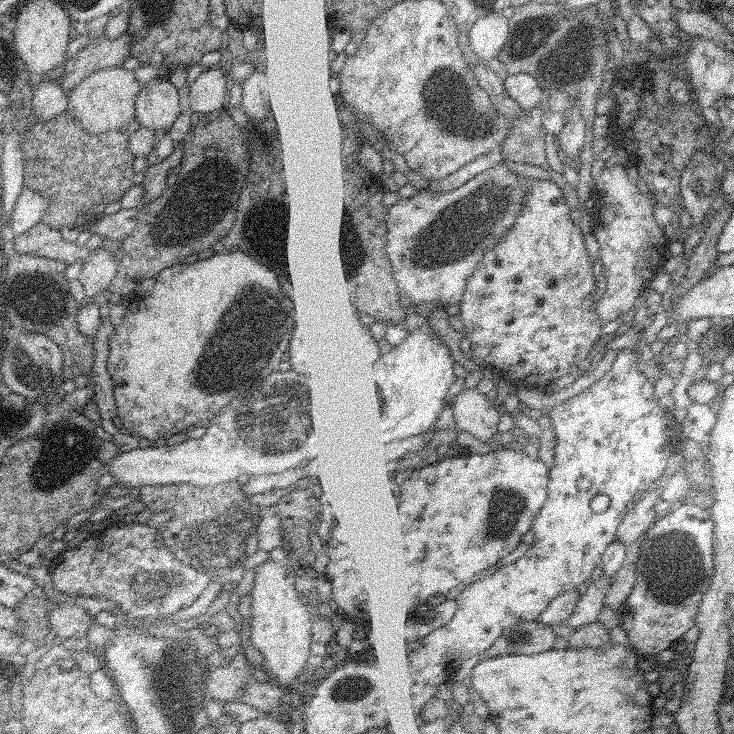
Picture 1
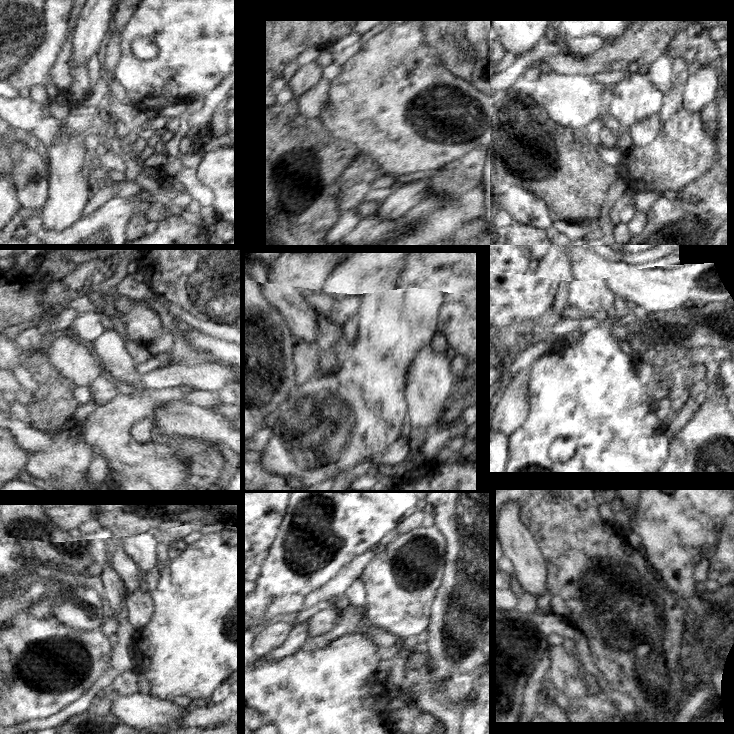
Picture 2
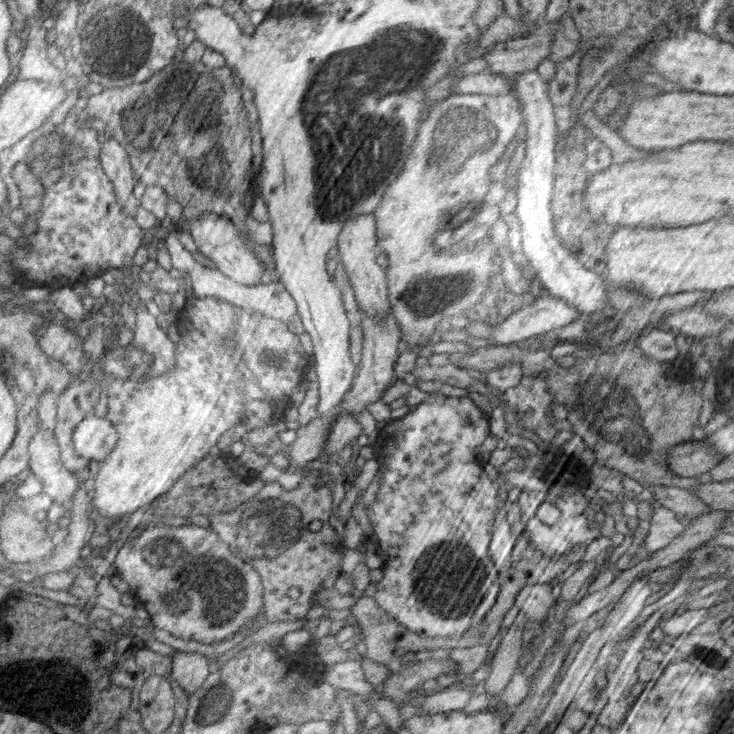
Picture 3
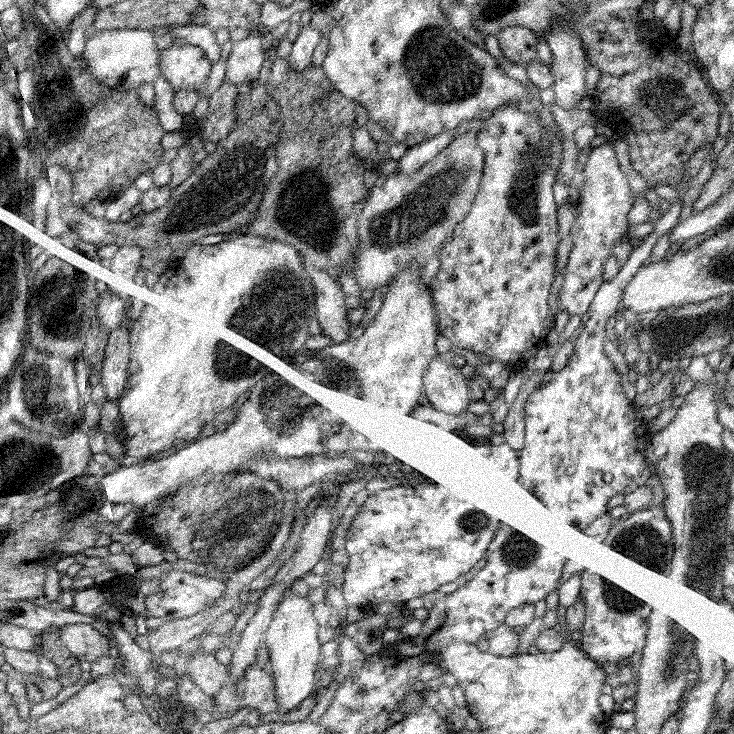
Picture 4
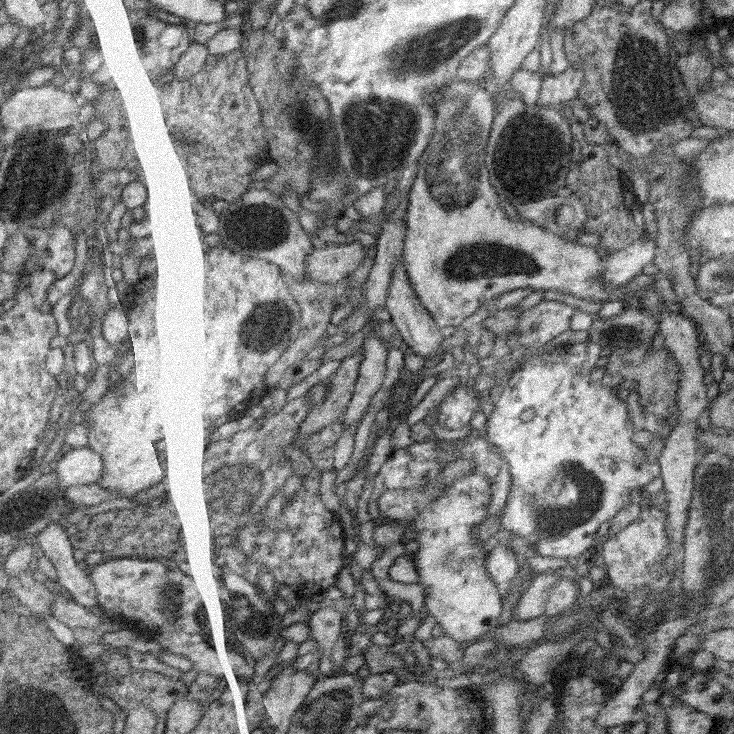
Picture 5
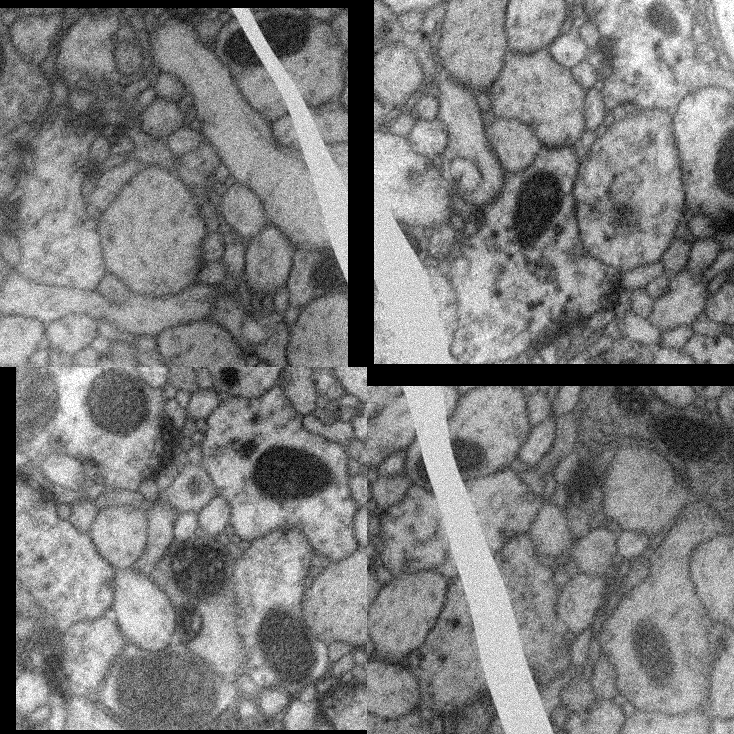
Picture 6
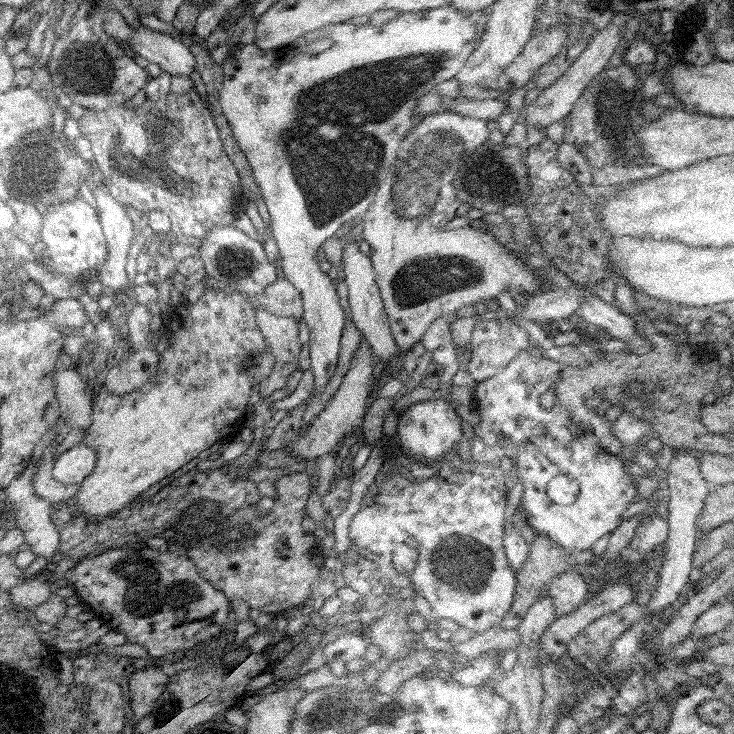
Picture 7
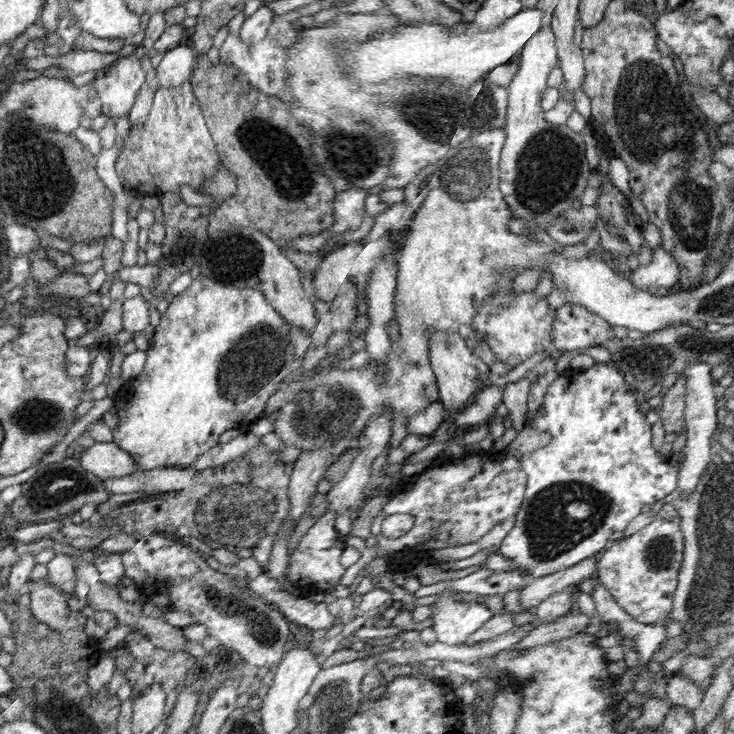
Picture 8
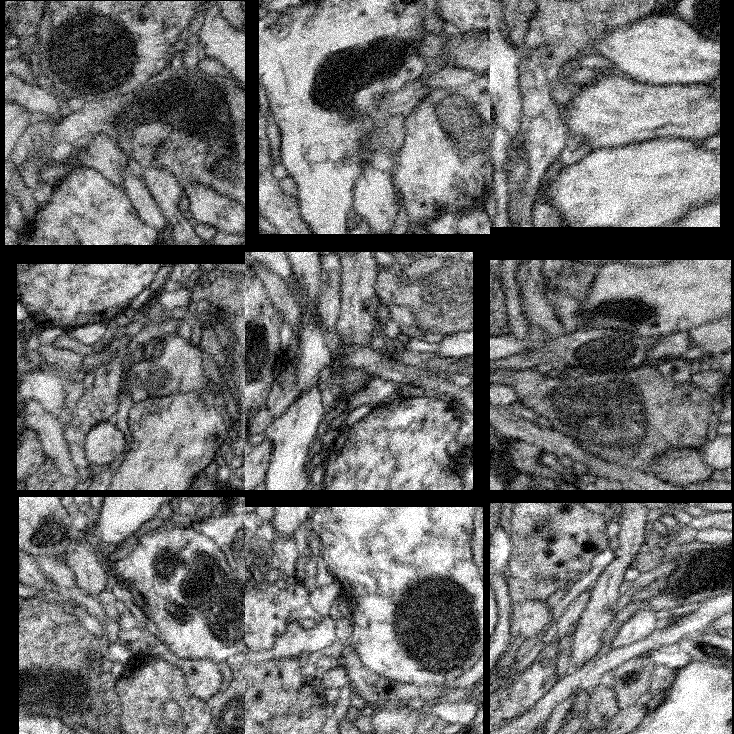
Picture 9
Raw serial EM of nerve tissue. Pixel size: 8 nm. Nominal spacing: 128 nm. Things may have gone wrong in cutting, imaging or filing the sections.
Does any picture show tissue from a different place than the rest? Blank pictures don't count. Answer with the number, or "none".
6

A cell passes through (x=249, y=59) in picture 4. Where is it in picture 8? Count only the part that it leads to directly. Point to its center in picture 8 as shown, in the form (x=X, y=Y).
(x=178, y=66)

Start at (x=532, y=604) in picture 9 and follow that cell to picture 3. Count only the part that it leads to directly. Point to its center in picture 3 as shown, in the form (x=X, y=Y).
(x=537, y=601)

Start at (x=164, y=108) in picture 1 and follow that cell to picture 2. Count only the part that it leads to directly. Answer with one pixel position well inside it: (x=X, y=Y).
(x=635, y=100)

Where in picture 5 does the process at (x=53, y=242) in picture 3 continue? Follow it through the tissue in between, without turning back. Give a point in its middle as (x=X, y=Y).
(x=56, y=248)

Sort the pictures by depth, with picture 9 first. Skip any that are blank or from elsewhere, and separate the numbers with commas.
9, 3, 7, 5, 8, 2, 4, 1

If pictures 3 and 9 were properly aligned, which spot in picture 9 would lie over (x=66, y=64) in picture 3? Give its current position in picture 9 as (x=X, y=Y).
(x=44, y=80)

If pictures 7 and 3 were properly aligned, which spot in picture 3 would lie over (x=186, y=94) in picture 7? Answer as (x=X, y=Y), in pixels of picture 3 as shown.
(x=218, y=66)

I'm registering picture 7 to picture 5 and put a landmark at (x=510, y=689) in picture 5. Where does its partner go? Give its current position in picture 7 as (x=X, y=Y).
(x=527, y=693)

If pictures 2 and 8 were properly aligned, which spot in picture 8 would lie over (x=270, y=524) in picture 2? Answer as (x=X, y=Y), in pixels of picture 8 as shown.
(x=510, y=512)

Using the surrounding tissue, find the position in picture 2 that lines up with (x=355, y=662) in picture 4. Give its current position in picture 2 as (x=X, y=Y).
(x=124, y=173)

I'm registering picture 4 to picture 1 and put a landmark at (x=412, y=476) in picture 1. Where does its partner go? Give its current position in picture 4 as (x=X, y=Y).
(x=377, y=492)

